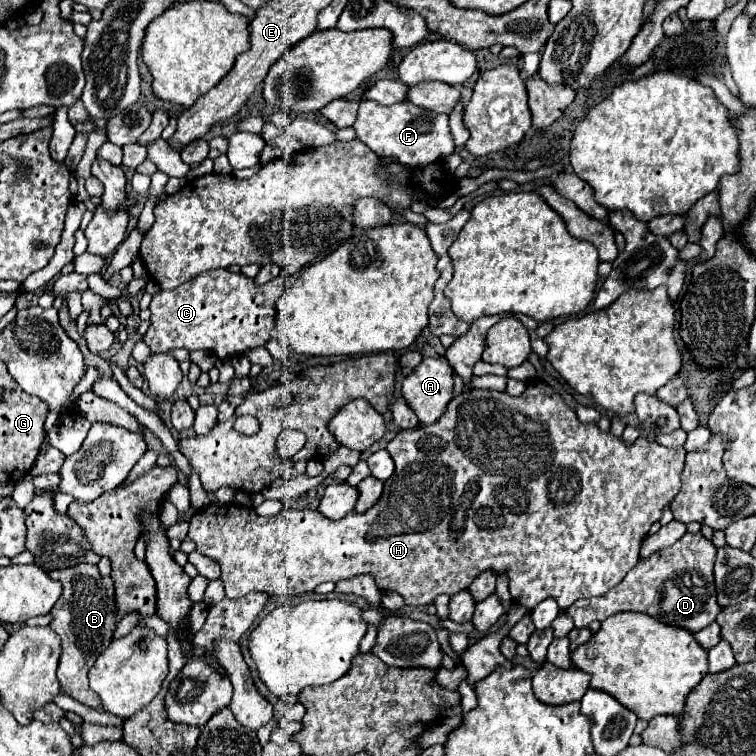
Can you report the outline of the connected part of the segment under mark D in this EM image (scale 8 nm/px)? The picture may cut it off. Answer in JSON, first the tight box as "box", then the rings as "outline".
{"box":[566,534,722,634],"outline":[[[684,534],[674,546],[658,550],[648,560],[640,560],[616,588],[606,592],[606,596],[578,600],[566,614],[574,618],[576,628],[584,628],[594,620],[602,622],[618,612],[642,612],[668,626],[678,626],[696,634],[710,626],[722,610],[716,602],[712,576],[714,558],[716,546],[710,540],[702,534]]]}

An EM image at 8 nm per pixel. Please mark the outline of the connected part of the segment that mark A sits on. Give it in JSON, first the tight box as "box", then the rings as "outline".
{"box":[402,356,454,424],"outline":[[[444,356],[424,358],[402,382],[402,396],[416,412],[420,424],[436,422],[452,400],[454,372]]]}

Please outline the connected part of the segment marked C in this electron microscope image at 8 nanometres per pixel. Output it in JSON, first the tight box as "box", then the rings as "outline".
{"box":[144,270,286,358],"outline":[[[208,270],[192,280],[180,284],[172,290],[158,292],[150,302],[152,312],[152,324],[148,332],[144,334],[144,342],[150,346],[152,352],[168,352],[174,348],[186,348],[192,350],[212,350],[218,358],[232,358],[236,354],[242,354],[250,348],[266,346],[272,338],[272,330],[276,326],[276,300],[284,294],[286,282],[282,276],[258,286],[254,278],[248,278],[244,274],[232,274],[230,270]]]}

